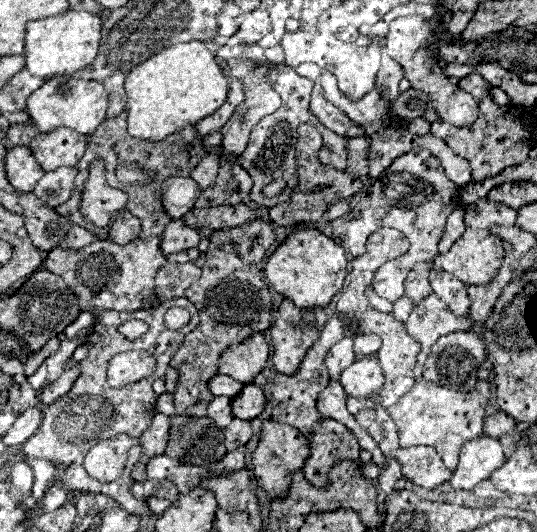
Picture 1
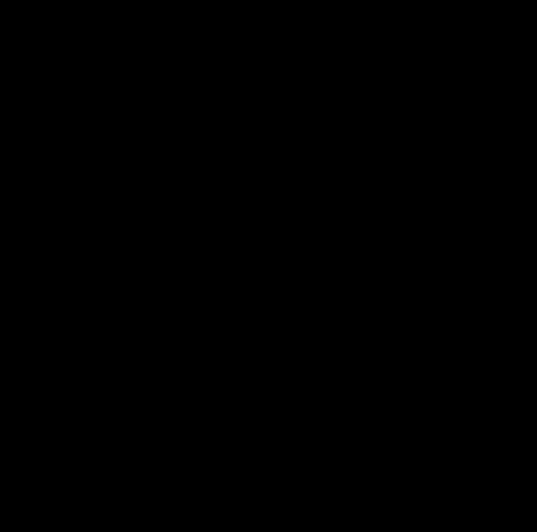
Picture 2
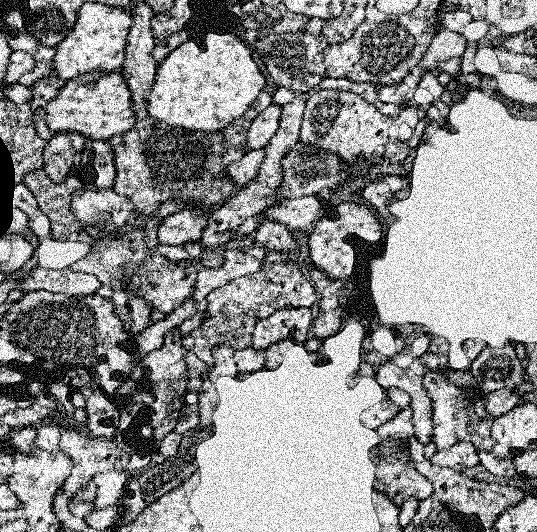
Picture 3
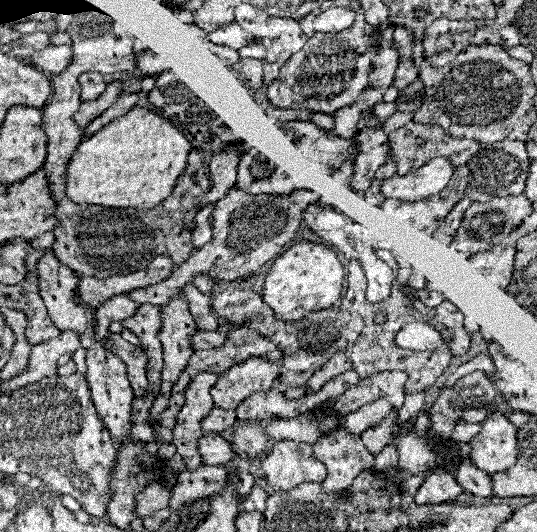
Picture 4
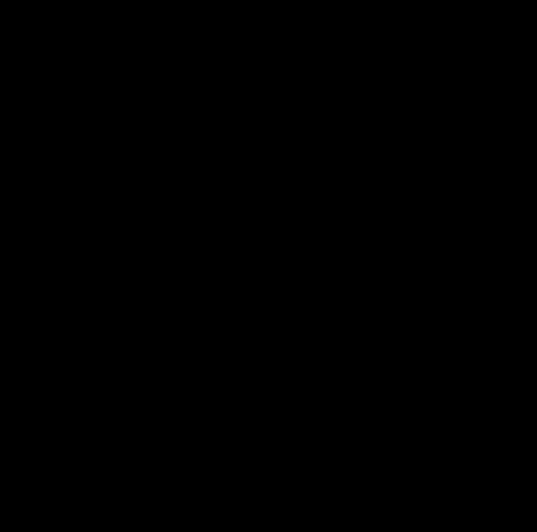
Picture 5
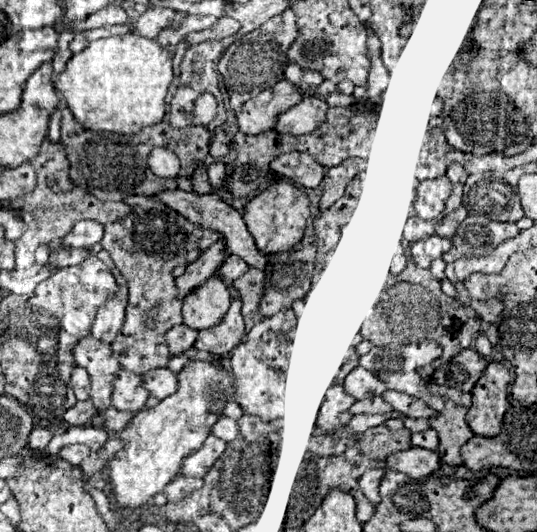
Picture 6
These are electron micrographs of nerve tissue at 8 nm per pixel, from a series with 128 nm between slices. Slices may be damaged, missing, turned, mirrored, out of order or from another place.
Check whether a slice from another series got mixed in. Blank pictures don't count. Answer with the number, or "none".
none

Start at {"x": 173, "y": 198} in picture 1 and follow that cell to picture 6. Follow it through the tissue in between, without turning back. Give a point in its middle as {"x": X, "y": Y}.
{"x": 219, "y": 148}

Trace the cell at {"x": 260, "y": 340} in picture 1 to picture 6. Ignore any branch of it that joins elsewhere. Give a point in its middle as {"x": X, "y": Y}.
{"x": 211, "y": 304}

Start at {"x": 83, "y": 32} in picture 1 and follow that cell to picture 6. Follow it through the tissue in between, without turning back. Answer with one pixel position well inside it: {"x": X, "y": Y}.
{"x": 0, "y": 80}

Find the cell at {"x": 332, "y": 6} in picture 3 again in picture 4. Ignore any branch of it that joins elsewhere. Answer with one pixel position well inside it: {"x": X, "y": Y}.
{"x": 233, "y": 36}

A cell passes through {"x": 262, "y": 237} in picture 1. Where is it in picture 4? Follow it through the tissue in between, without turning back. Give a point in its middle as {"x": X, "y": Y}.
{"x": 242, "y": 343}

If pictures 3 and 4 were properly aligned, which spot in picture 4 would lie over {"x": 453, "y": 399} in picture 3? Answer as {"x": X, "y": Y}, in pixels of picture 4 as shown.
{"x": 430, "y": 435}

